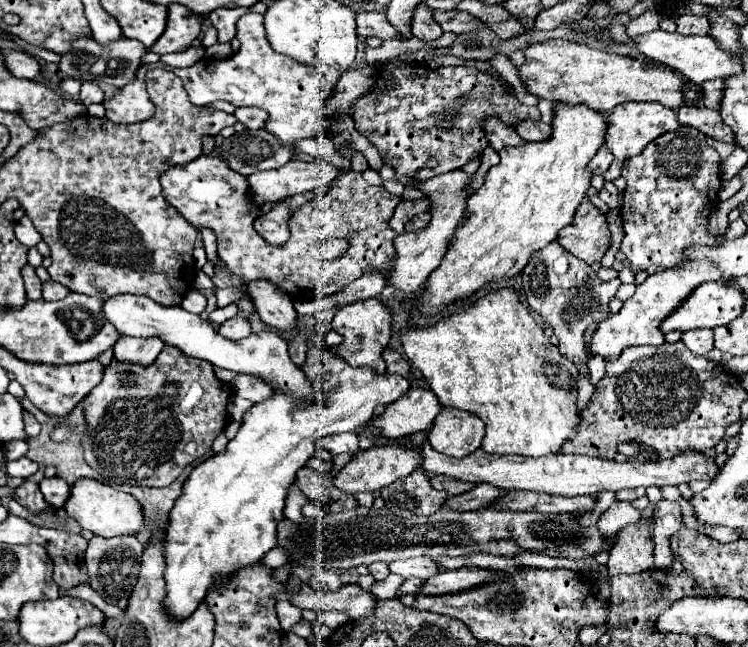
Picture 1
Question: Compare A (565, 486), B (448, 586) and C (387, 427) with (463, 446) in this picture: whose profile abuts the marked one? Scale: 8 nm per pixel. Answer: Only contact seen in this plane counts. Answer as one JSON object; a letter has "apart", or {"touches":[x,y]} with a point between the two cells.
{"A":{"touches":[450,455]},"B":"apart","C":{"touches":[435,417]}}

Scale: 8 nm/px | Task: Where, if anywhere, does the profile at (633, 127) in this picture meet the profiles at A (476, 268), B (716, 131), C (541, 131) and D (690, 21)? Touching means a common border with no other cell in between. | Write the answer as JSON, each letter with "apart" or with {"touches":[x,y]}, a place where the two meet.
{"A":{"touches":[606,131]},"B":{"touches":[676,118]},"C":"apart","D":"apart"}

